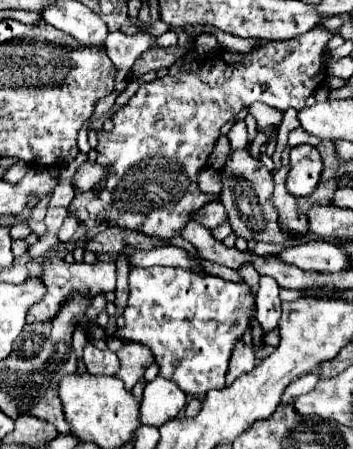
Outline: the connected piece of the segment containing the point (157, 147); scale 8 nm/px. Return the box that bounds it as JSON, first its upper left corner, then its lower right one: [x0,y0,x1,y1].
[70,27,332,239]

